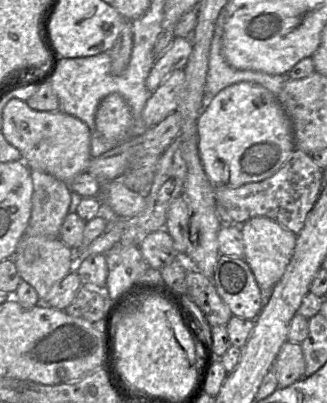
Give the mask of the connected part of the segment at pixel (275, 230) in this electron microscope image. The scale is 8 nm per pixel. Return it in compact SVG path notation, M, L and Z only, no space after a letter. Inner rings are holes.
M266 217L251 218L242 224L240 229L244 244L243 259L252 270L261 291L272 292L293 256L297 235Z

